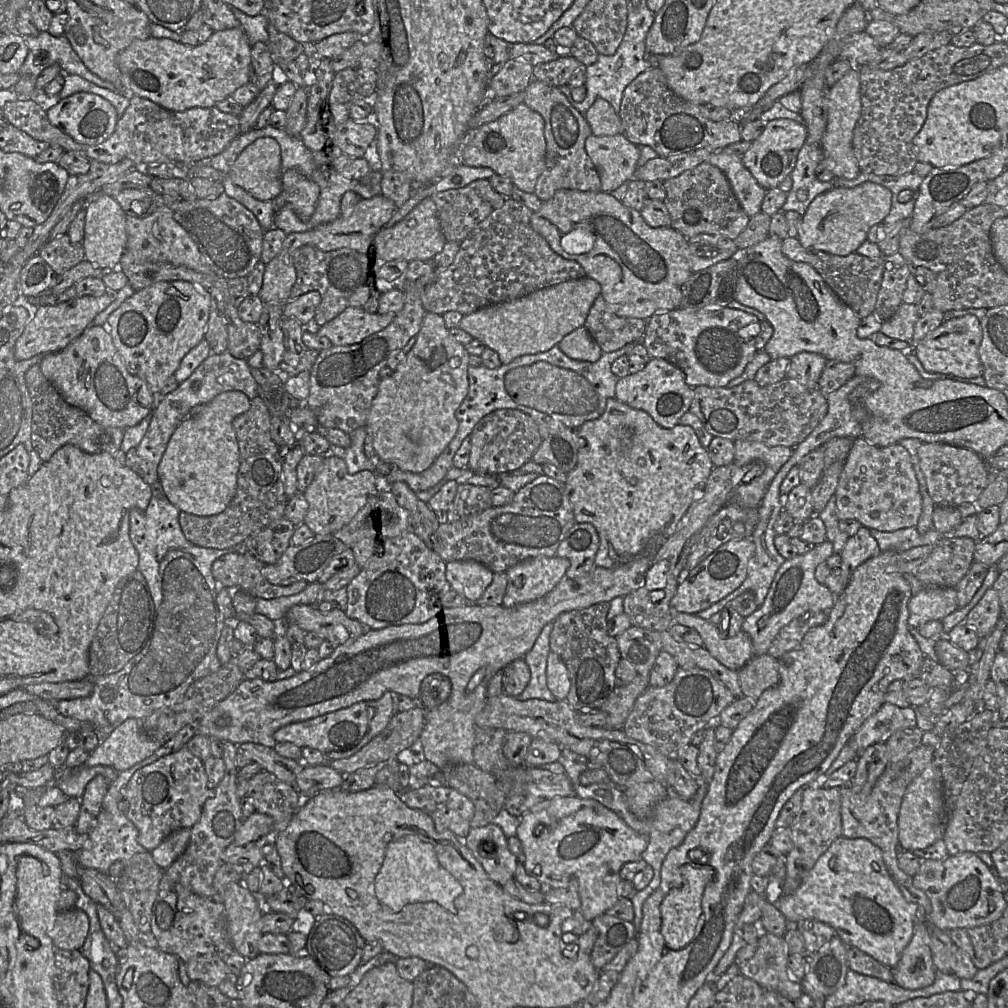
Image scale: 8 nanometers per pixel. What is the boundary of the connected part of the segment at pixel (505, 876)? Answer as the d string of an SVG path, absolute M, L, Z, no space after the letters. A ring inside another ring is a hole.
M491 823L471 828L464 843L496 884L503 886L514 878L519 861L509 850L507 838L499 826Z

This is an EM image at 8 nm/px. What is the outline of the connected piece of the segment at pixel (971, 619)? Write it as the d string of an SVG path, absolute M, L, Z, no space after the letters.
M990 588L969 612L964 622L975 630L981 640L990 634L999 619L999 597L997 592Z

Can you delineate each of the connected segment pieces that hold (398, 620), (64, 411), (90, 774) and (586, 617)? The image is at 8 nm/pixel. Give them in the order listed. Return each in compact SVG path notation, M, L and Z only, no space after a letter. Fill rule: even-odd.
M412 529L385 539L384 552L374 554L346 589L345 615L371 629L422 624L441 612L442 599L452 590L446 579L446 562Z
M39 365L27 370L25 381L32 401L31 440L43 462L49 461L66 444L72 444L89 454L108 452L113 455L120 449L125 429L102 426L82 409L68 404L42 374Z
M83 766L74 770L71 775L64 779L55 779L50 785L57 786L69 798L80 800L84 794L87 784L97 775L104 776L109 783L116 778L119 772L108 766Z
M610 602L561 613L554 621L550 634L550 649L568 669L571 682L566 701L577 712L600 709L616 686L616 667L621 654L615 637L607 632Z

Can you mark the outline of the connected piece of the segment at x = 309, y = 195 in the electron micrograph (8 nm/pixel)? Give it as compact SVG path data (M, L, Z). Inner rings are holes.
M295 169L282 172L281 184L285 206L292 208L300 220L308 221L319 200L318 184Z

